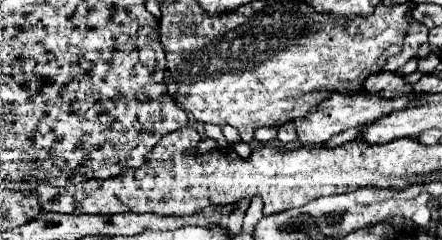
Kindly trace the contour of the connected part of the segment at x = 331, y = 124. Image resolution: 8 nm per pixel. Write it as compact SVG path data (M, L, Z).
M410 91L410 93L400 93L396 97L390 97L390 99L384 99L384 97L378 97L378 95L364 95L364 93L354 93L354 95L348 95L348 93L334 93L332 97L328 97L326 101L314 105L306 117L294 121L296 125L296 131L298 131L298 141L302 143L324 143L328 141L332 135L338 135L346 129L354 129L354 127L360 127L360 125L366 125L366 123L372 123L384 115L390 115L394 111L404 111L408 109L410 105L424 105L424 95L426 93L416 93L416 91Z

